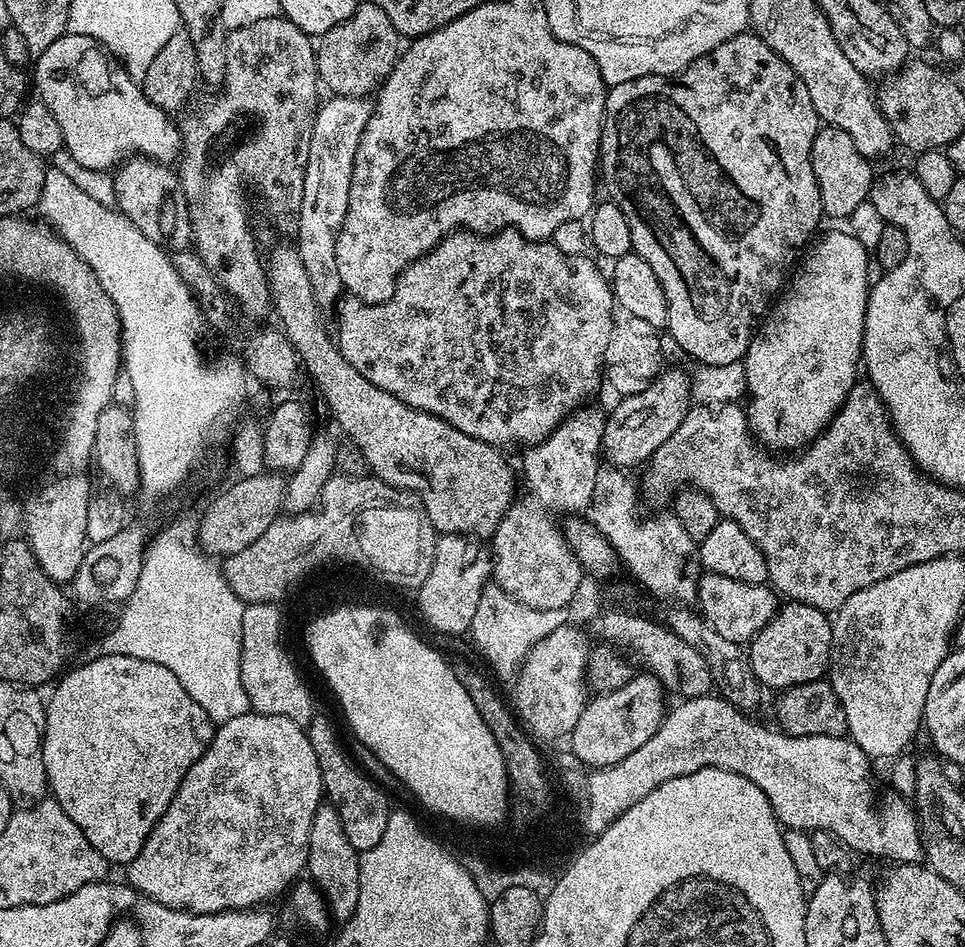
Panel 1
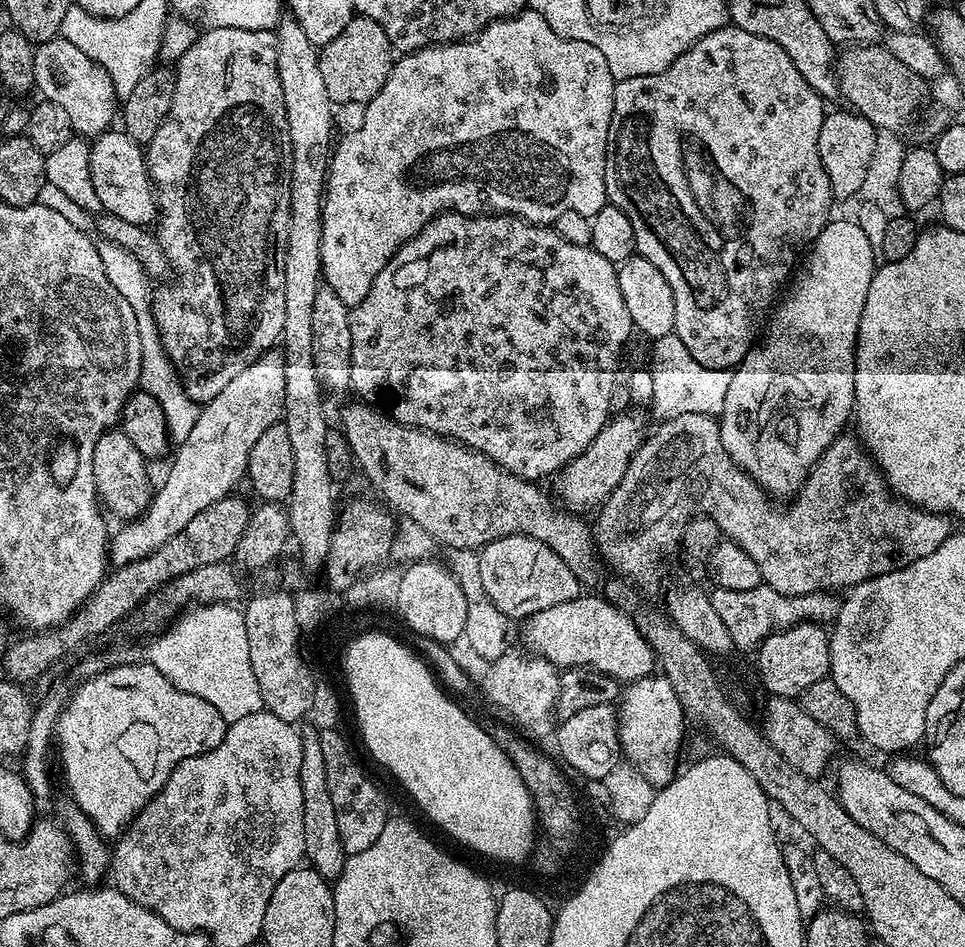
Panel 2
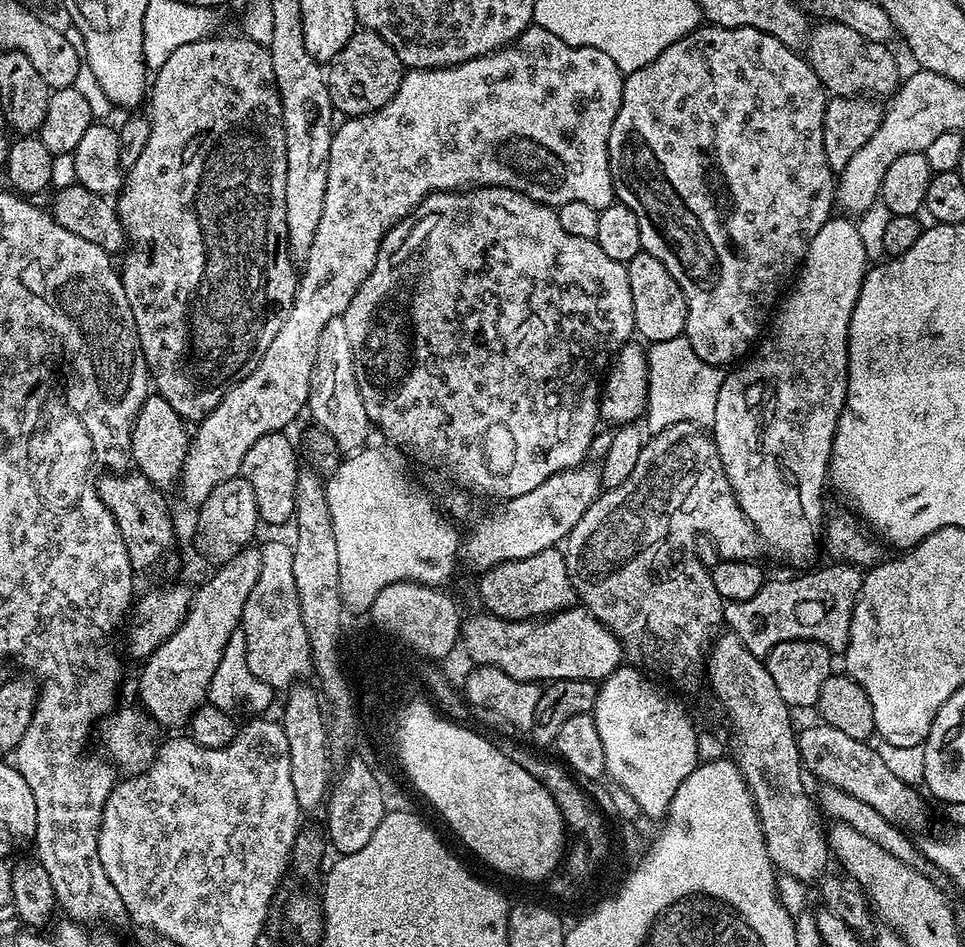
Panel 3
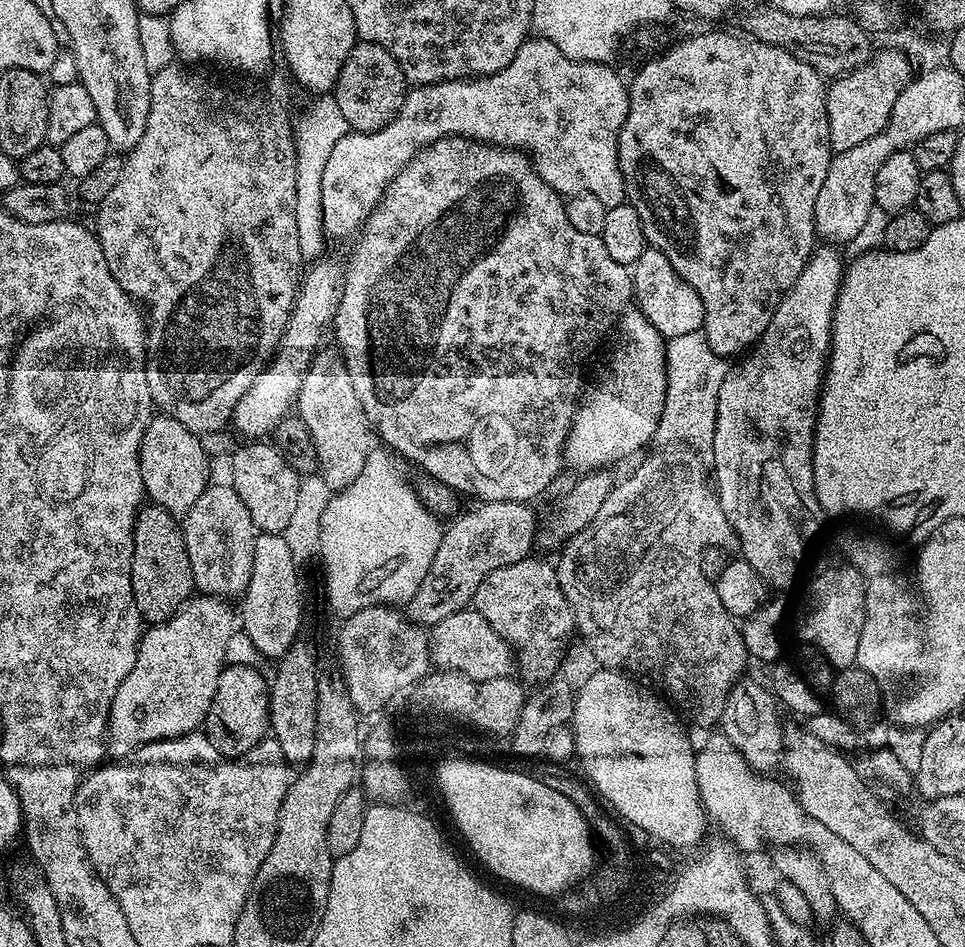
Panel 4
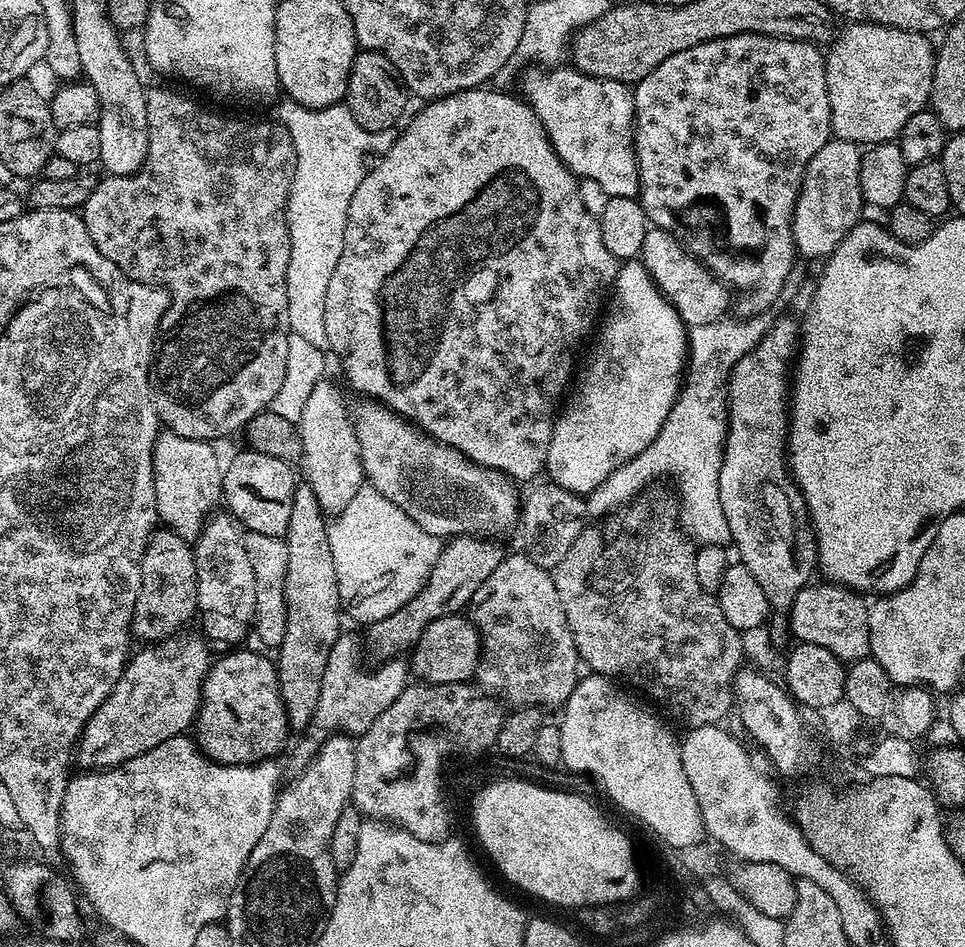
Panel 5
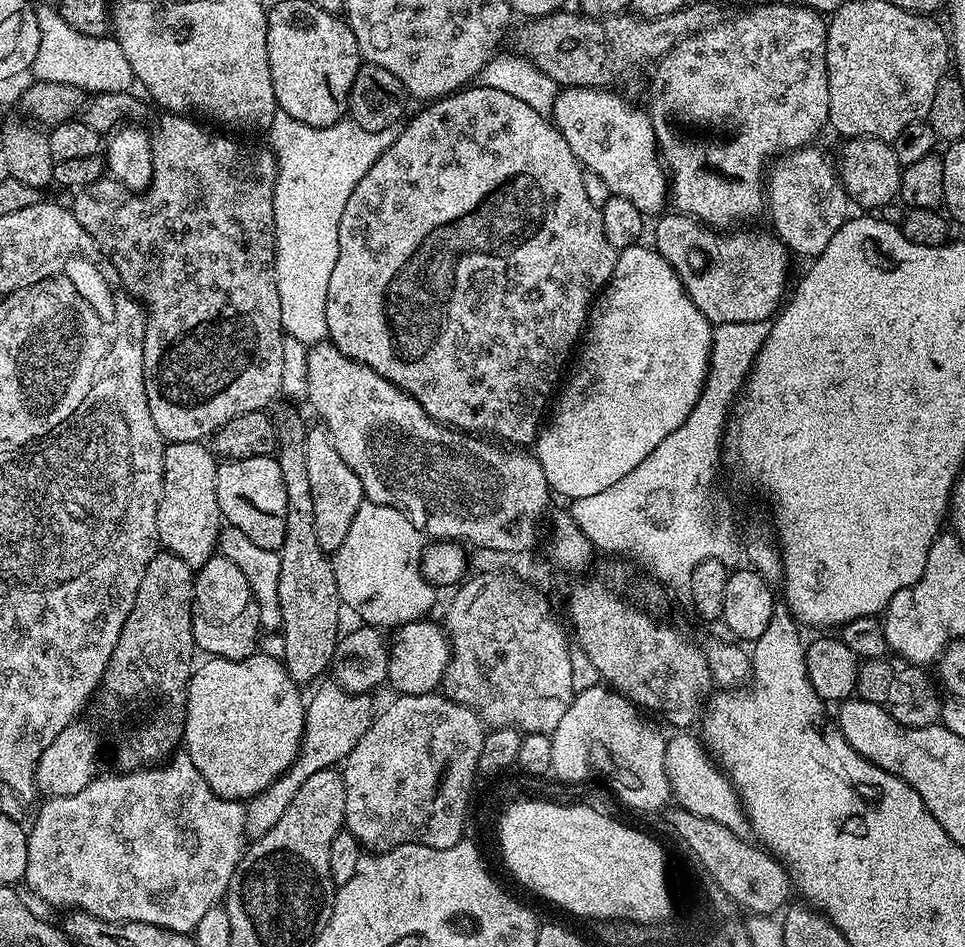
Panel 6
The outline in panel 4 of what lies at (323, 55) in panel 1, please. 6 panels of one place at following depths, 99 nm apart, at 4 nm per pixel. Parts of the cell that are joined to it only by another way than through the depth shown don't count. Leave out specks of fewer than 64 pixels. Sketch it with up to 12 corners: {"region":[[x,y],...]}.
{"region":[[358,42],[334,95],[351,131],[389,124],[409,91],[377,44]]}

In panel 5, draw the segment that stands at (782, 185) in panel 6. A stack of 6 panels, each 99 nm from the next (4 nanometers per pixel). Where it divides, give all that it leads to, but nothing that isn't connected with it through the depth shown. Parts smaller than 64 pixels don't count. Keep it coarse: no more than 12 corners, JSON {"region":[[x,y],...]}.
{"region":[[828,140],[804,171],[792,233],[827,258],[865,207],[861,145]]}

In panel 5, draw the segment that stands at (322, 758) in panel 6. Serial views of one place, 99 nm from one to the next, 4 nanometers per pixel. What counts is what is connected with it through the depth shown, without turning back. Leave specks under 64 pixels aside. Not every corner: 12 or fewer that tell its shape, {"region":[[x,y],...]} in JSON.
{"region":[[341,634],[322,694],[288,768],[300,773],[329,736],[363,736],[410,683],[393,658],[367,672]]}

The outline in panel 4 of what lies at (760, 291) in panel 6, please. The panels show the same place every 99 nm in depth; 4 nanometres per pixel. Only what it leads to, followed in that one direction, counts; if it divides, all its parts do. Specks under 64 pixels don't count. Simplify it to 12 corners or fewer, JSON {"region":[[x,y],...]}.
{"region":[[645,247],[631,265],[634,304],[660,336],[704,327],[702,298]]}

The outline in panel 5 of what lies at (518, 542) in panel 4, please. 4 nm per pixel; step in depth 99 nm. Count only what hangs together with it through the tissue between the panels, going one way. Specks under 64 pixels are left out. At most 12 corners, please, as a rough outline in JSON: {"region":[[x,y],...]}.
{"region":[[453,536],[424,589],[367,625],[383,662],[415,649],[426,626],[463,613],[506,552],[483,536]]}

